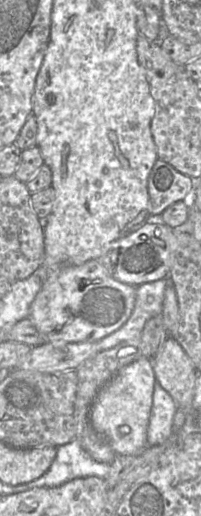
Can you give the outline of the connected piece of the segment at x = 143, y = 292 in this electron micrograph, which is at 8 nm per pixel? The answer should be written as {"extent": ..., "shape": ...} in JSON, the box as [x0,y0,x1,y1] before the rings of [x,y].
{"extent":[97,279,167,351],"shape":[[[167,279],[137,286],[135,305],[130,317],[119,329],[97,342],[99,351],[113,348],[121,342],[140,337],[146,322],[162,314],[166,287]]]}

